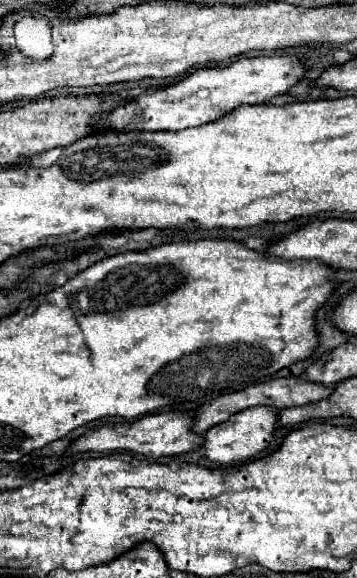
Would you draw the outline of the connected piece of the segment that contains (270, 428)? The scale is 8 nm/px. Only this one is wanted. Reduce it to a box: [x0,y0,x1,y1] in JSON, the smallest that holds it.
[201,406,277,464]

